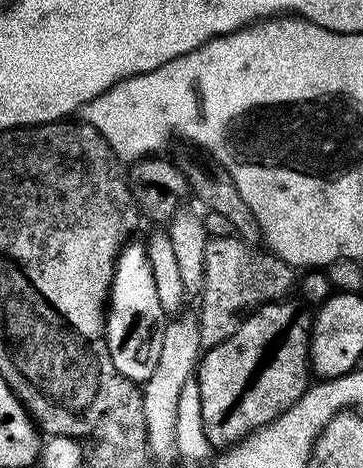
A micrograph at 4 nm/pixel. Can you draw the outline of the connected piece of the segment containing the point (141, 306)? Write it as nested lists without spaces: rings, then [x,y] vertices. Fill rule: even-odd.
[[[128,243],[115,260],[115,278],[107,309],[107,346],[109,355],[113,355],[113,367],[131,381],[142,383],[157,368],[165,314],[157,300],[157,286],[153,284],[153,267],[149,265],[147,246],[135,244]]]

